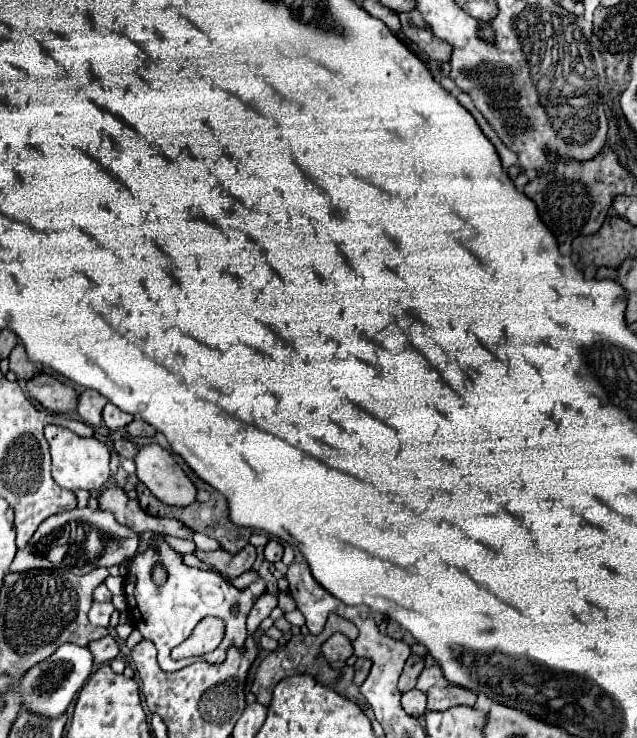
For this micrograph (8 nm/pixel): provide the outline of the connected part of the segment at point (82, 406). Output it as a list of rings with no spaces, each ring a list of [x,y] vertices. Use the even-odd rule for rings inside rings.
[[[84,389],[82,395],[78,397],[78,415],[82,417],[82,421],[90,427],[100,427],[102,423],[102,409],[108,403],[106,397],[102,397],[100,393],[96,393],[94,389]]]

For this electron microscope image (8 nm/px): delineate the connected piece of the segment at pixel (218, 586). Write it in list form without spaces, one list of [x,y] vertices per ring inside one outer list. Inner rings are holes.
[[[140,533],[142,541],[156,543],[160,549],[148,549],[140,555],[134,557],[132,569],[128,571],[126,579],[126,601],[128,601],[128,613],[132,615],[136,629],[142,633],[144,639],[150,639],[157,649],[157,660],[160,668],[166,672],[174,672],[197,661],[208,661],[208,663],[222,663],[226,659],[228,647],[242,647],[246,641],[246,617],[254,605],[254,601],[266,591],[266,581],[258,579],[246,589],[238,591],[228,583],[220,573],[216,571],[206,571],[206,569],[196,569],[196,567],[186,567],[182,563],[182,555],[172,551],[164,541],[152,541],[154,533]],[[154,565],[162,565],[166,569],[166,583],[156,585],[152,581],[152,569]],[[232,607],[238,607],[238,613],[232,613]],[[202,617],[220,617],[226,623],[226,637],[224,641],[208,655],[204,657],[194,657],[194,659],[184,659],[175,661],[171,658],[171,650],[180,645],[188,635],[192,633],[194,625]]]

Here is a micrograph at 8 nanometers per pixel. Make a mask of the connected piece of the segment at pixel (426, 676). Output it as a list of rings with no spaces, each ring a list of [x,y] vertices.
[[[438,665],[426,667],[420,673],[416,689],[420,689],[428,697],[430,711],[446,711],[456,705],[468,705],[468,707],[476,705],[476,695],[468,693],[466,689],[456,689],[456,685],[448,685]]]

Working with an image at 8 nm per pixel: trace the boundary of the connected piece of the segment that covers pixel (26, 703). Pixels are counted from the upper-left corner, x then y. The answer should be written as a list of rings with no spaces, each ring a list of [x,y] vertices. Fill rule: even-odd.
[[[72,643],[62,645],[52,657],[48,657],[48,661],[42,661],[40,665],[32,667],[20,681],[22,707],[32,709],[34,713],[48,715],[48,717],[58,717],[60,713],[68,709],[76,691],[80,691],[80,687],[86,683],[86,679],[92,673],[92,667],[94,667],[94,657],[90,649],[78,647]]]

